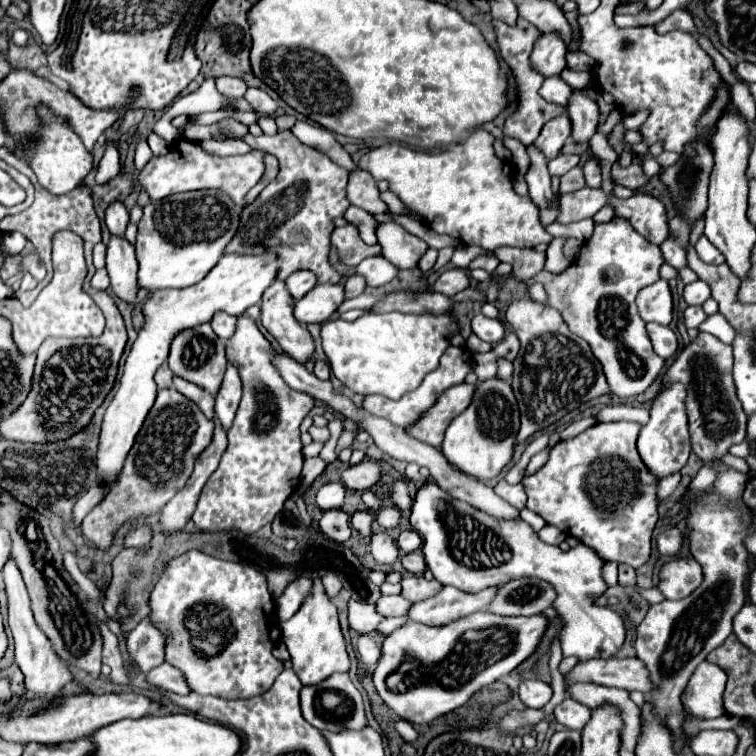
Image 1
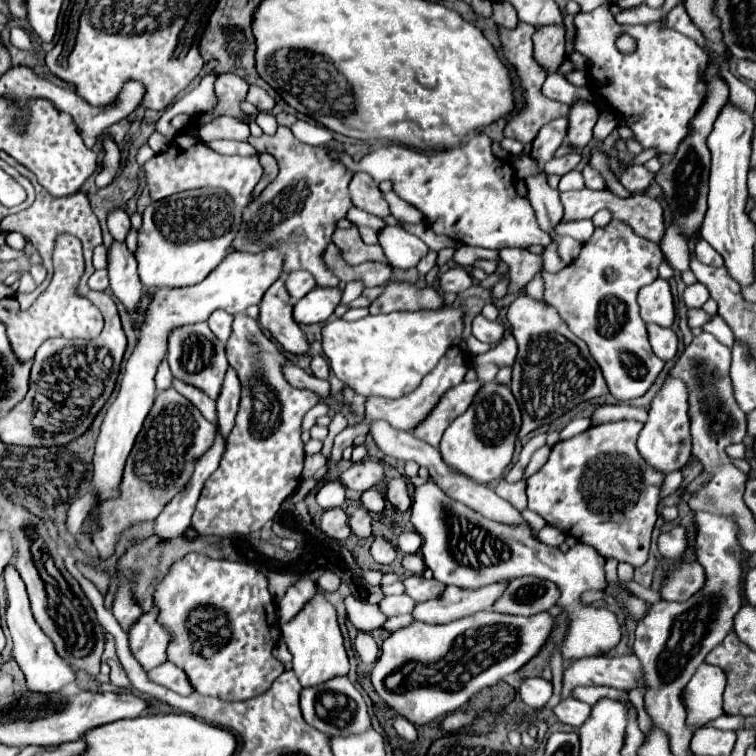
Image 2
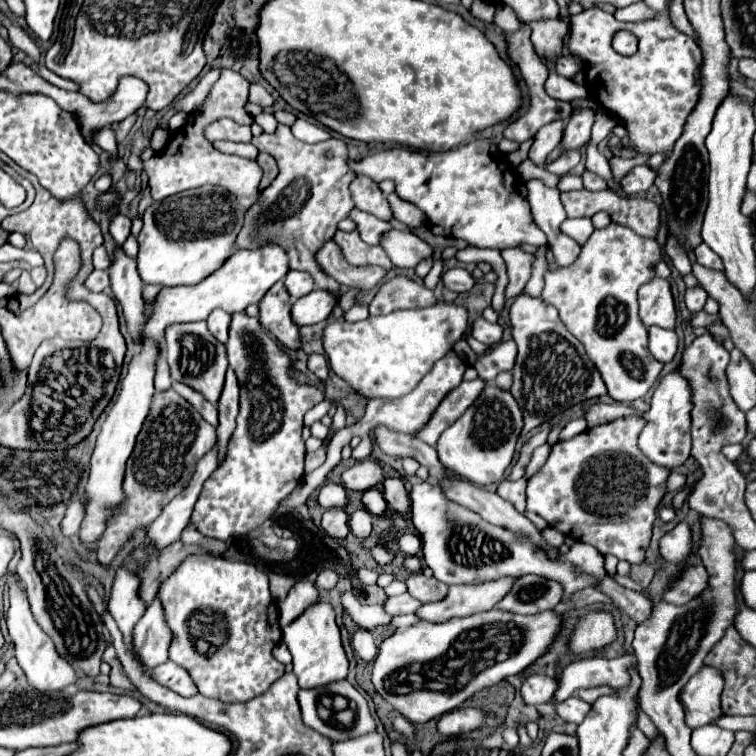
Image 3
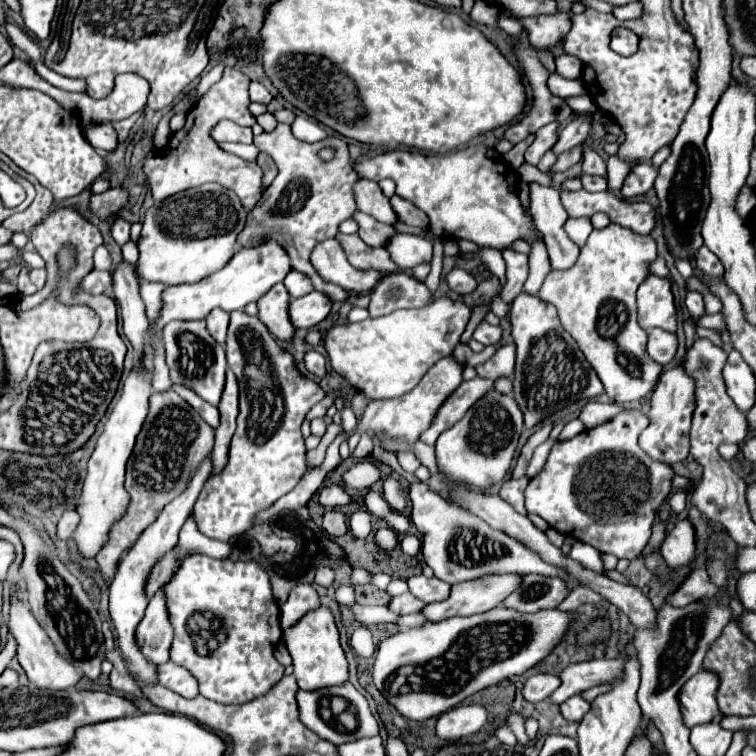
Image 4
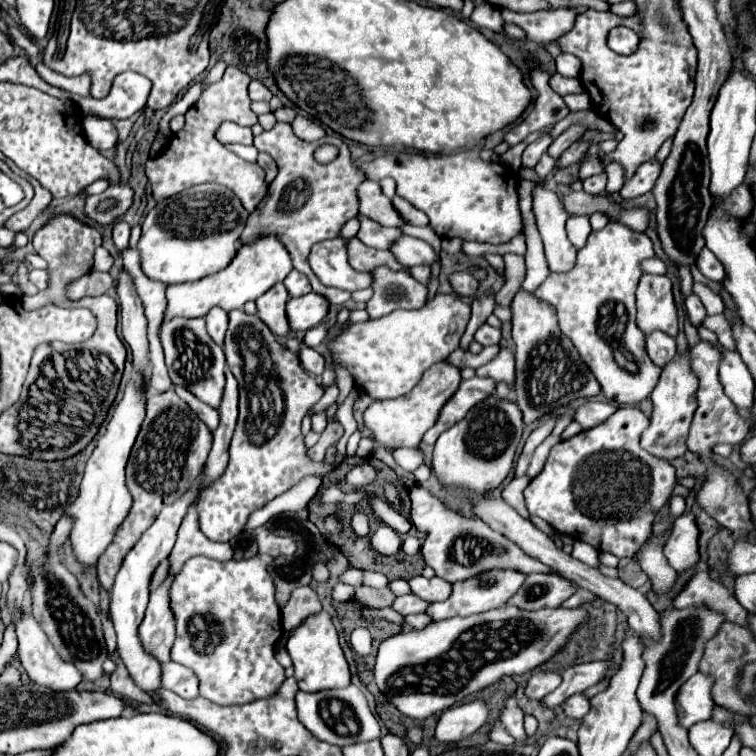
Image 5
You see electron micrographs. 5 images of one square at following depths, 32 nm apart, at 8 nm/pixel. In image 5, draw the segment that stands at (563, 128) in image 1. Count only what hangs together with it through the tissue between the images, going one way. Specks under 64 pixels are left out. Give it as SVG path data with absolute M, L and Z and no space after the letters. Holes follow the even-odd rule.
M552 126L544 128L544 130L542 130L542 134L540 134L540 138L538 138L536 142L528 144L528 148L526 148L526 150L524 150L524 154L522 154L522 166L530 166L530 168L534 168L534 166L538 164L540 156L542 156L542 154L548 150L548 146L552 144L550 130L552 130Z

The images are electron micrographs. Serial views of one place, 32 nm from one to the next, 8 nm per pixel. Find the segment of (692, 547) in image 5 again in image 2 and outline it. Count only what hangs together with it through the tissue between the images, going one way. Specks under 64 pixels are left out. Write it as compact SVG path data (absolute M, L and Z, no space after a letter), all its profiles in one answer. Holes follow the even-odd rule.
M674 526L670 532L660 534L658 550L668 560L680 560L686 550L686 530L682 526Z

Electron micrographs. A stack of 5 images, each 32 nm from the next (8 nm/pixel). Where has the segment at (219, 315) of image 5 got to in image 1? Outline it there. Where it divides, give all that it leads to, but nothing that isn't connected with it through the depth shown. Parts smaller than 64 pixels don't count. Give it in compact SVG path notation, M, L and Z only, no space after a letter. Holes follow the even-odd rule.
M218 312L212 320L212 328L220 340L228 340L236 332L236 316L230 316L226 312Z

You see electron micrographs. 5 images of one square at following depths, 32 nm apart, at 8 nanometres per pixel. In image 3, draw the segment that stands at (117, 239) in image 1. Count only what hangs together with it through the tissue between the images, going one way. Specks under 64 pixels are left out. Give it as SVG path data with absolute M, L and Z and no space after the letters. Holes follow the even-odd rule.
M118 246L112 254L112 264L108 272L110 272L110 288L116 300L122 304L128 330L138 344L142 340L142 328L146 324L146 314L144 314L144 300L142 300L144 284L136 272L136 260L128 258L122 246Z

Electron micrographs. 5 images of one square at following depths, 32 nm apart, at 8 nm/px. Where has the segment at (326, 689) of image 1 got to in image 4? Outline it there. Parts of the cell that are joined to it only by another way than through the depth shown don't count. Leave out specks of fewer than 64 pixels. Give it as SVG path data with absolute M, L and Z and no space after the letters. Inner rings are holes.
M350 682L342 684L342 686L312 690L312 692L298 690L296 700L298 700L298 706L300 706L300 720L310 730L314 730L320 738L324 738L324 740L328 740L332 744L344 744L344 742L352 742L352 740L358 740L358 738L366 738L366 736L376 736L378 734L378 722L372 716L366 698ZM334 696L340 696L340 698L344 698L348 702L346 710L340 712L340 714L332 714L332 710L330 710L330 700Z

